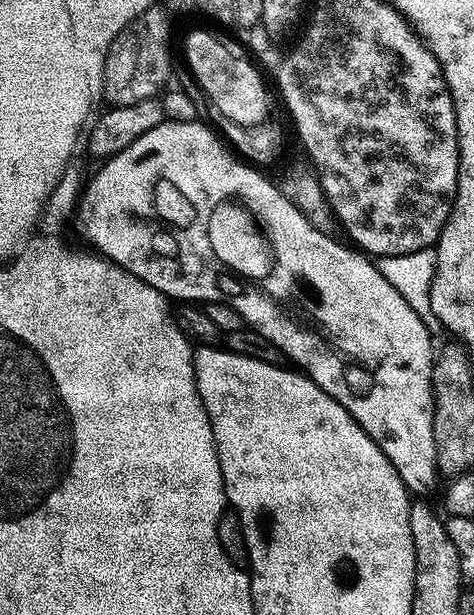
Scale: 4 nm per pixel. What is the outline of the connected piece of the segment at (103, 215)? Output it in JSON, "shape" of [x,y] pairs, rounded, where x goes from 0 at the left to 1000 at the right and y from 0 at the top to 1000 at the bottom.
{"shape":[[[344,197],[329,208],[316,210],[304,220],[291,223],[270,241],[259,241],[245,252],[226,259],[219,270],[186,296],[186,304],[175,304],[173,314],[165,322],[165,333],[156,341],[156,361],[169,366],[169,380],[188,393],[188,402],[198,403],[200,411],[217,416],[238,433],[270,439],[281,452],[300,455],[316,468],[325,468],[333,478],[344,478],[348,486],[380,485],[388,494],[437,494],[443,491],[473,491],[489,498],[511,512],[517,525],[530,535],[542,537],[570,559],[591,571],[593,577],[618,597],[631,598],[652,615],[679,631],[806,728],[814,748],[831,754],[840,774],[848,774],[848,787],[861,795],[863,805],[903,803],[920,790],[920,782],[932,777],[928,769],[928,750],[920,740],[920,724],[916,722],[916,644],[911,642],[911,590],[916,587],[916,546],[899,533],[899,527],[840,481],[831,462],[797,442],[793,426],[778,415],[745,403],[741,398],[724,400],[717,393],[707,393],[698,379],[662,371],[603,319],[595,319],[589,301],[563,289],[563,281],[551,280],[538,268],[508,260],[466,226],[458,213],[445,203],[428,205],[428,197],[409,198],[359,198]]]}

